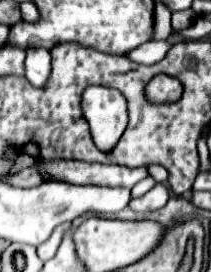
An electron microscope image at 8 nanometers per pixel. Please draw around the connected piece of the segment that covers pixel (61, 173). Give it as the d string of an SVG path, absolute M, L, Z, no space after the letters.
M49 160L49 162L41 162L39 168L53 180L61 180L61 182L121 186L129 189L149 176L146 166L123 168L123 166L95 164L83 160Z

